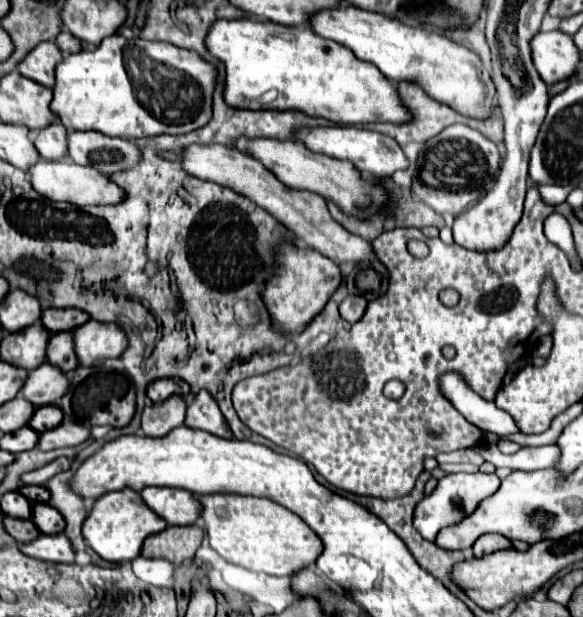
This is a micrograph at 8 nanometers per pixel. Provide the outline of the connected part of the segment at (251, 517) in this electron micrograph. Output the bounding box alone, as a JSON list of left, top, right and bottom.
[197,494,323,576]

